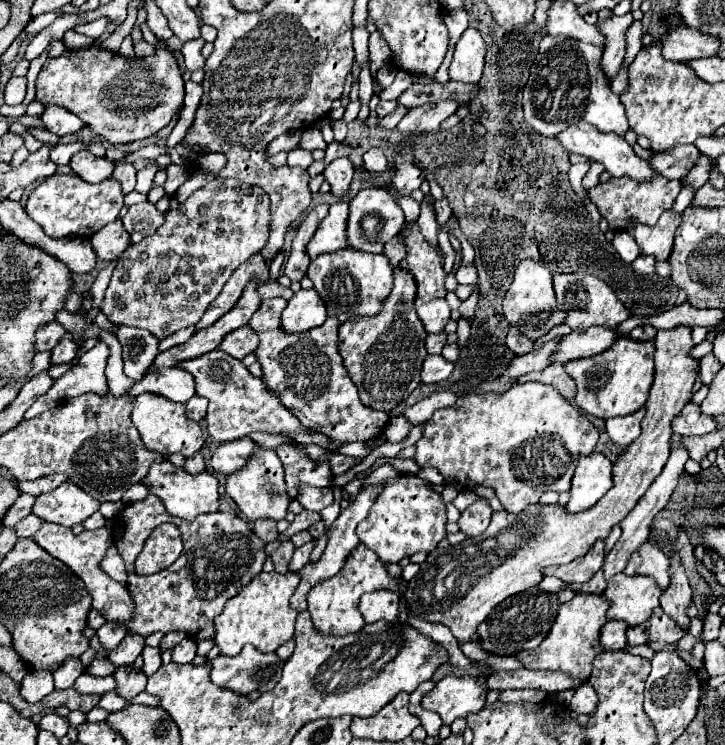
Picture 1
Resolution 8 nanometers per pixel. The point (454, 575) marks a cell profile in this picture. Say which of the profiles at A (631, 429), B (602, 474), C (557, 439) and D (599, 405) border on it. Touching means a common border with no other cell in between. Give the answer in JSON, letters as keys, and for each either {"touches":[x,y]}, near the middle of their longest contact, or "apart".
{"A":{"touches":[640,428]},"B":{"touches":[598,499]},"C":{"touches":[523,510]},"D":{"touches":[654,372]}}

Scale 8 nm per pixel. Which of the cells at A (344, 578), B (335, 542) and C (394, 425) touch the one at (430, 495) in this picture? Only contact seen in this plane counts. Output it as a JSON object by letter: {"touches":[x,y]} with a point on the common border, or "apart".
{"A":{"touches":[372,551]},"B":{"touches":[367,514]},"C":"apart"}

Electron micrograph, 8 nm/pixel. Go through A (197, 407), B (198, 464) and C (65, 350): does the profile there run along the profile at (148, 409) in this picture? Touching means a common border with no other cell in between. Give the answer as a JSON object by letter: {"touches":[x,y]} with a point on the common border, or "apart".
{"A":{"touches":[189,417]},"B":{"touches":[194,453]},"C":"apart"}

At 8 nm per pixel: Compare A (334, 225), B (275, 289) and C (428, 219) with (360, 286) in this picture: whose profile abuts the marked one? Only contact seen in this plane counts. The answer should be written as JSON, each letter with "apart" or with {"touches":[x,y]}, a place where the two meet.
{"A":{"touches":[329,252]},"B":"apart","C":"apart"}

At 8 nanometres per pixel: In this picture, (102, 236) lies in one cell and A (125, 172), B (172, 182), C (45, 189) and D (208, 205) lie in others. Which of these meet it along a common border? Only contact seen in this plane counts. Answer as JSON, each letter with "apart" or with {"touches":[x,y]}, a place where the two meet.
{"A":"apart","B":"apart","C":{"touches":[103,226]},"D":{"touches":[123,250]}}

